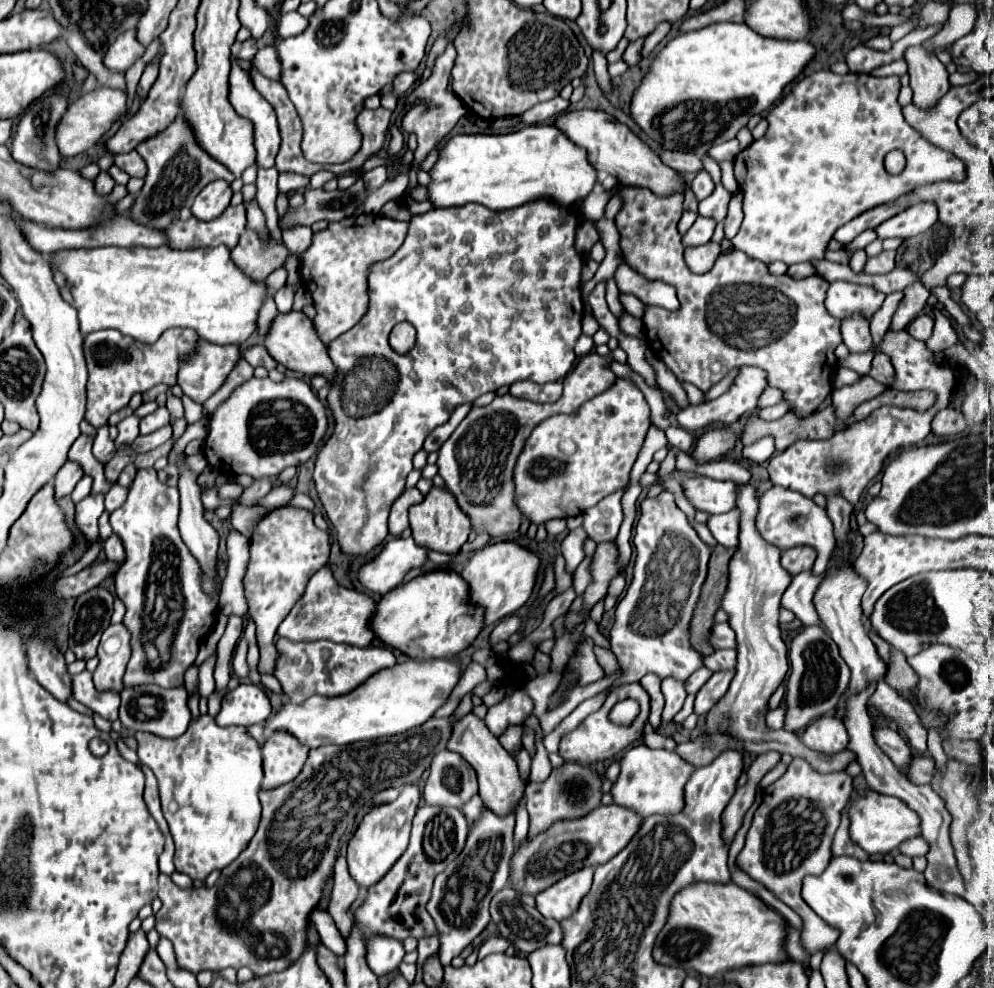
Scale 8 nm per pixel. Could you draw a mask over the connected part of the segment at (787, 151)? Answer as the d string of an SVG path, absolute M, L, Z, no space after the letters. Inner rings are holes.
M822 70L822 72L814 72L810 76L806 76L804 80L800 80L798 84L794 84L794 88L790 90L790 94L786 94L784 98L780 98L768 112L766 120L768 120L768 130L760 140L754 140L748 148L744 148L740 154L736 154L734 158L734 176L736 182L740 186L742 198L744 198L744 220L740 226L738 236L732 240L734 248L748 254L750 258L756 258L764 264L770 264L774 260L780 260L784 264L796 264L796 262L810 262L810 260L822 260L828 248L830 238L834 236L834 232L846 224L848 220L856 218L860 212L874 208L876 204L884 204L884 202L892 202L896 200L896 196L902 196L904 192L910 192L912 188L920 186L920 184L930 184L936 180L964 180L966 172L964 172L964 164L962 160L956 160L956 156L952 156L950 152L944 152L932 144L928 144L914 128L910 128L902 116L902 108L898 104L898 92L900 92L900 76L888 76L888 78L876 78L870 74L846 74L846 76L838 76L830 70ZM890 150L904 150L906 154L906 168L900 174L888 174L884 168L884 156Z

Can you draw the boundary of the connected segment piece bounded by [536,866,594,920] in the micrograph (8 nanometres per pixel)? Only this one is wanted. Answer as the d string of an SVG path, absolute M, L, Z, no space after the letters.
M586 866L580 868L580 872L572 872L546 888L544 892L536 894L536 908L542 916L554 918L554 920L564 920L564 916L570 916L580 900L588 894L588 888L592 886L592 876L594 868Z

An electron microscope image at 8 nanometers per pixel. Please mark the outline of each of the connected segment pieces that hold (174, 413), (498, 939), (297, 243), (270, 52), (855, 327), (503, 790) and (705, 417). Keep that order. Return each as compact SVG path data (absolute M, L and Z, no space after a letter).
M170 388L167 390L166 395L166 407L170 412L170 423L172 423L175 419L184 416L184 407L181 398L174 396Z
M490 936L478 950L478 958L486 958L488 954L494 954L494 952L504 952L508 948L508 940L504 940L502 936Z
M294 226L290 230L282 230L282 240L288 246L288 250L294 254L304 254L306 248L312 244L312 228L308 226Z
M264 42L258 44L258 52L256 56L250 60L250 64L266 78L272 78L272 80L280 80L280 60L276 56L276 48L274 46L268 46Z
M852 314L844 318L840 324L840 332L842 342L850 352L864 352L864 348L870 348L872 344L869 322L864 314Z
M472 712L462 716L460 720L456 718L456 722L452 722L452 734L448 738L448 750L458 752L466 762L472 764L472 768L476 770L478 776L478 784L480 784L480 798L482 802L496 814L504 816L508 812L514 812L518 806L518 800L524 794L526 784L520 780L518 774L518 764L516 760L502 748L502 744L498 742L498 738L488 730L488 726L474 716Z
M740 368L740 376L734 380L732 388L722 394L720 398L716 400L710 400L710 402L704 402L700 406L688 406L686 410L678 410L676 412L676 422L678 426L682 426L684 430L700 430L700 428L708 428L708 426L714 426L714 424L734 424L740 420L740 416L744 416L746 412L752 412L756 408L756 402L758 402L758 396L762 394L762 390L766 388L766 380L764 380L764 372L760 372L760 368Z

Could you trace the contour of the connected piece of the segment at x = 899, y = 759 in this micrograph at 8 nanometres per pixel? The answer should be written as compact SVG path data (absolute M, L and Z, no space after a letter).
M874 728L872 734L874 734L876 746L898 766L900 772L904 772L912 758L912 750L908 742L892 728Z

